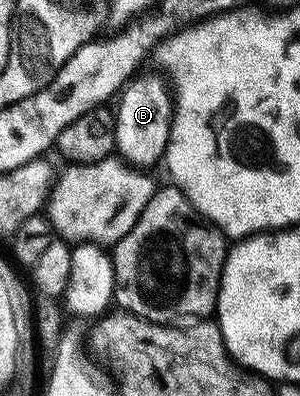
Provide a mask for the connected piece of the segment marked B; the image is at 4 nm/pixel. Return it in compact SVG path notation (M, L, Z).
M142 74L132 78L121 91L115 117L115 145L118 153L129 162L147 166L147 163L164 157L171 135L171 120L175 117L175 104L168 79L166 82L155 74Z

